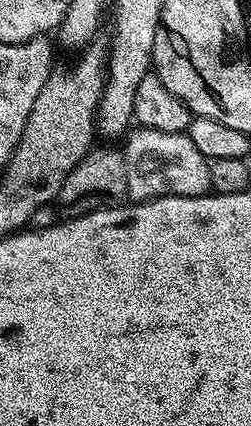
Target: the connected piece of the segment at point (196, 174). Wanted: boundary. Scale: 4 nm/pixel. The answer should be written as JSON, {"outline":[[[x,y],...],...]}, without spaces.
{"outline":[[[141,128],[135,129],[135,131],[135,134],[124,143],[128,164],[128,195],[134,202],[149,202],[152,198],[200,198],[204,194],[211,193],[211,161],[200,156],[196,144],[192,144],[192,140],[186,133],[173,134]]]}

